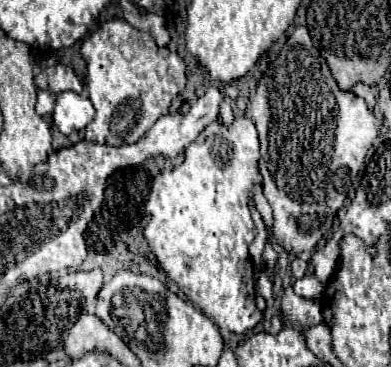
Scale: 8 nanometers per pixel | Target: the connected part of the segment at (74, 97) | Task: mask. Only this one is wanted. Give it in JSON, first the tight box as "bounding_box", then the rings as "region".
{"bounding_box":[53,90,95,132],"region":[[[71,90],[57,94],[57,104],[53,110],[53,124],[63,132],[79,132],[83,130],[95,116],[95,108],[91,100],[83,94],[75,94]]]}

